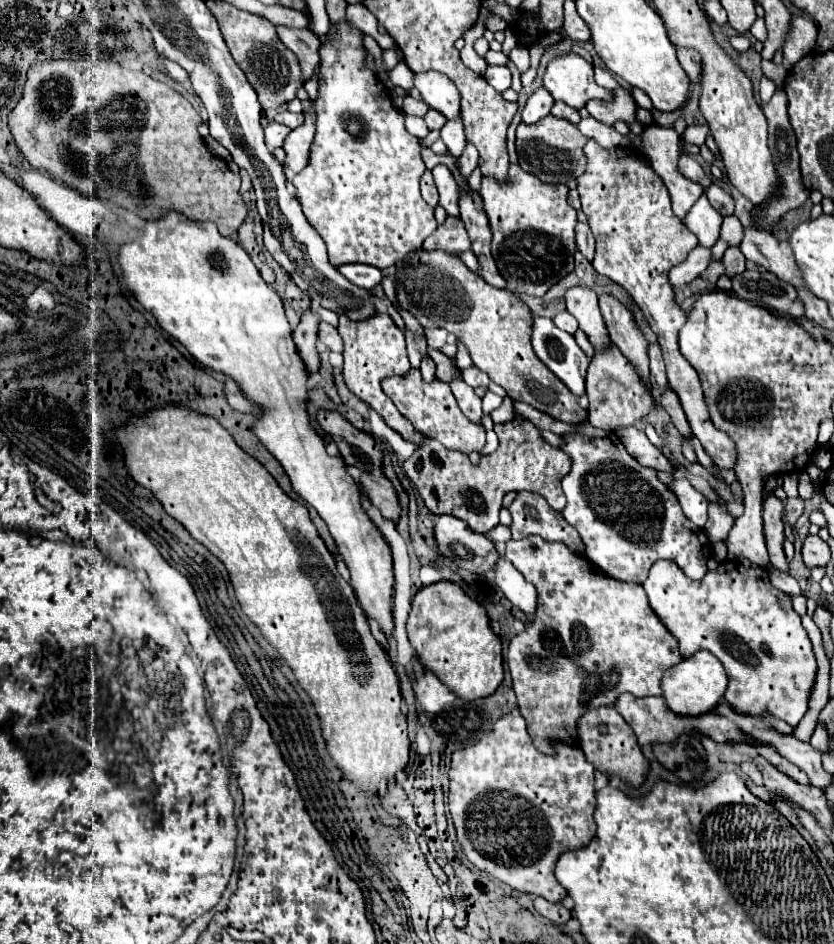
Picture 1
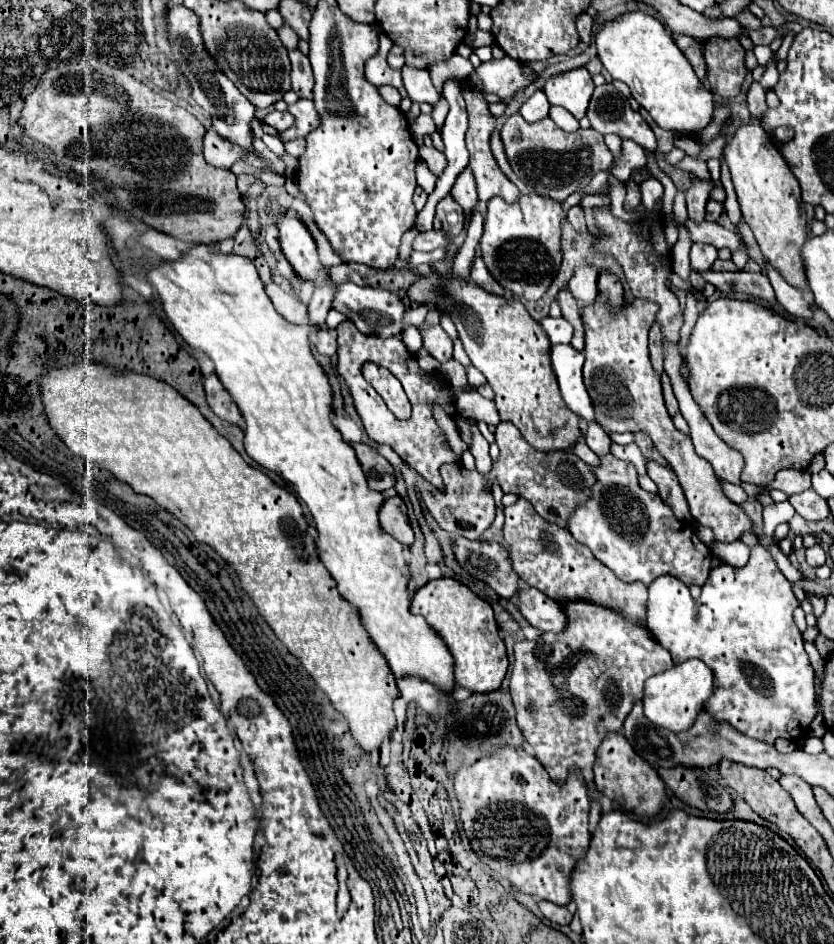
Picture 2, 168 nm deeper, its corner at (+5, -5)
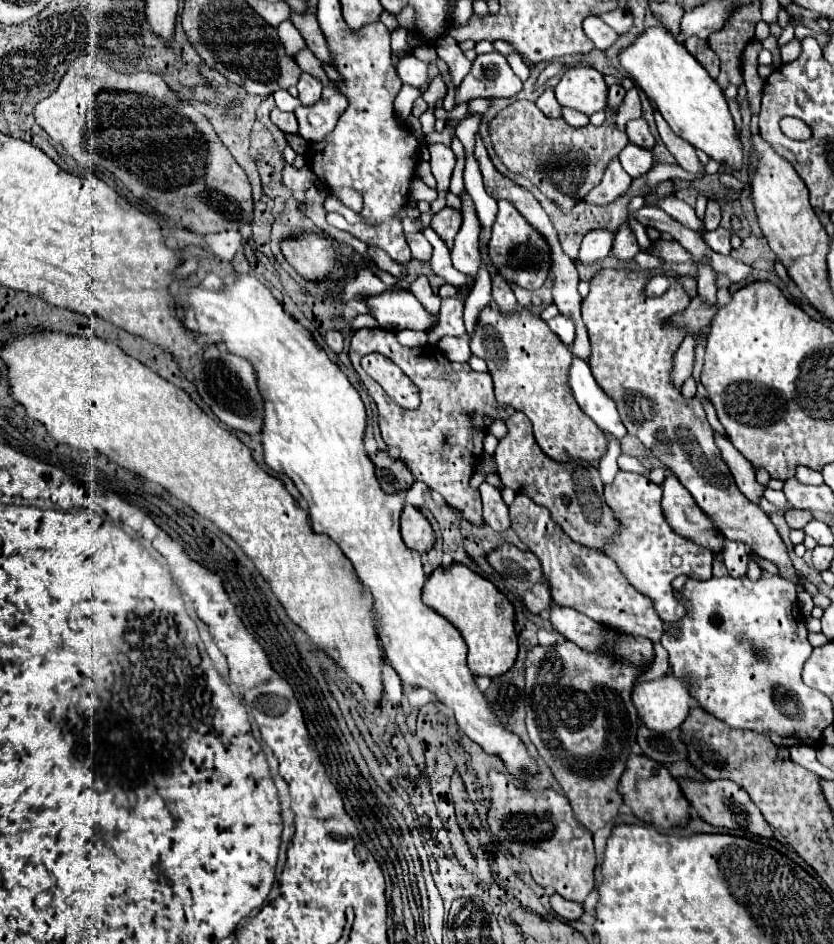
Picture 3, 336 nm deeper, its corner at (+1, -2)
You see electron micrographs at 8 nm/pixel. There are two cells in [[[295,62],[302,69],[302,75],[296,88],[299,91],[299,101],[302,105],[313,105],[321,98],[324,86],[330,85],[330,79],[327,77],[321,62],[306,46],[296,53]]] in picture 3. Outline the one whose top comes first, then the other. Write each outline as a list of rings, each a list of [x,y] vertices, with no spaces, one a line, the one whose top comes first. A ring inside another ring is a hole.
[[[305,46],[303,49],[300,49],[294,59],[297,62],[297,66],[302,69],[302,72],[310,73],[310,75],[313,75],[313,78],[320,79],[323,86],[330,85],[330,79],[327,77],[324,69],[322,69],[321,62],[309,48]]]
[[[302,72],[296,88],[302,105],[313,105],[321,98],[324,86],[320,79],[313,78],[310,73]]]

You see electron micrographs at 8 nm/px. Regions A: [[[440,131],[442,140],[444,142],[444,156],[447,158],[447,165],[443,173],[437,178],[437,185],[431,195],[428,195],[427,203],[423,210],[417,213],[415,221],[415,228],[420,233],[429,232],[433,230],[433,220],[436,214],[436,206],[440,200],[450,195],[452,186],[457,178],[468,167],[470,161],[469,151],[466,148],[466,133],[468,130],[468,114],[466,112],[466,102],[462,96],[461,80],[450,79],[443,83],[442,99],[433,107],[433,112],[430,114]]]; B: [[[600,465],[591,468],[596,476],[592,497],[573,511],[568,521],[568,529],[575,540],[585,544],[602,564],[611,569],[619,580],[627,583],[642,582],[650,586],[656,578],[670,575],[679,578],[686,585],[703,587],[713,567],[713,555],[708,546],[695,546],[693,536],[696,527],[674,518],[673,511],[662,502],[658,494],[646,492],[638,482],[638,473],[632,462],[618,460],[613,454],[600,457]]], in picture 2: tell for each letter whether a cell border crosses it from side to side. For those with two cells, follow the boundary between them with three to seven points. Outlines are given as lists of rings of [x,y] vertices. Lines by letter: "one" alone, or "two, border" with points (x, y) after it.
A: two, border (442, 99), (447, 103), (447, 112), (440, 130)
B: one

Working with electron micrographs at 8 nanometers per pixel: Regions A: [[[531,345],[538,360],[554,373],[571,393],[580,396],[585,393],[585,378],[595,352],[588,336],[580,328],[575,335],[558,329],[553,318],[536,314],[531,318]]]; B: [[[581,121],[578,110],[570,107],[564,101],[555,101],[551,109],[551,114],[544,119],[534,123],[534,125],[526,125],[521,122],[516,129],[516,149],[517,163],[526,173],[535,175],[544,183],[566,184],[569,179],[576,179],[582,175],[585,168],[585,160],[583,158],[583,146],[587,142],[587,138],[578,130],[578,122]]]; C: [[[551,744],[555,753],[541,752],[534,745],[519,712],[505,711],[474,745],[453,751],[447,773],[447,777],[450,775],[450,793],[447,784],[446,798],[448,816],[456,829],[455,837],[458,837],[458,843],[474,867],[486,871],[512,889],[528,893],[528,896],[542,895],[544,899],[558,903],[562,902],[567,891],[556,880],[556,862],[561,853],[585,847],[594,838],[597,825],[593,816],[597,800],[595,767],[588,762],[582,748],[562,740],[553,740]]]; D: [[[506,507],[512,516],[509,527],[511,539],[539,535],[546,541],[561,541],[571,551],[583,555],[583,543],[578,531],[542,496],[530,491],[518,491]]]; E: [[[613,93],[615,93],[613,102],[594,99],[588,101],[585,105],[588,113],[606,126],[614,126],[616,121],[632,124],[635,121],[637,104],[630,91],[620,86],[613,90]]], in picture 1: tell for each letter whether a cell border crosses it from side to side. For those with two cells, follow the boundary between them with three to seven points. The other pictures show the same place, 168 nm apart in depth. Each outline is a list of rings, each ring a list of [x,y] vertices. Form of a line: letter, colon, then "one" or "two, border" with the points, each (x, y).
A: two, border (574, 335), (577, 346), (591, 359)
B: two, border (551, 115), (564, 118), (576, 125)
C: one
D: one
E: one

